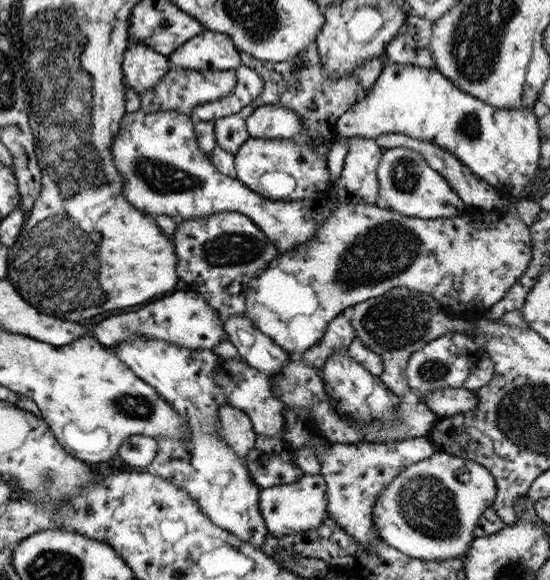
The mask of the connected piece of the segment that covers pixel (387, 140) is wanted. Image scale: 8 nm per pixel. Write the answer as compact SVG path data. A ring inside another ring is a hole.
M385 133L375 138L374 141L377 147L382 149L381 154L391 148L409 148L419 153L423 157L425 165L429 166L433 171L440 173L447 180L449 187L458 195L459 200L466 207L473 207L482 212L500 212L504 208L504 203L510 200L508 197L501 195L495 188L485 183L481 178L476 177L475 174L471 173L469 168L466 168L461 162L457 161L457 157L453 156L451 152L445 151L445 148L420 141L419 139L406 137L401 133Z

